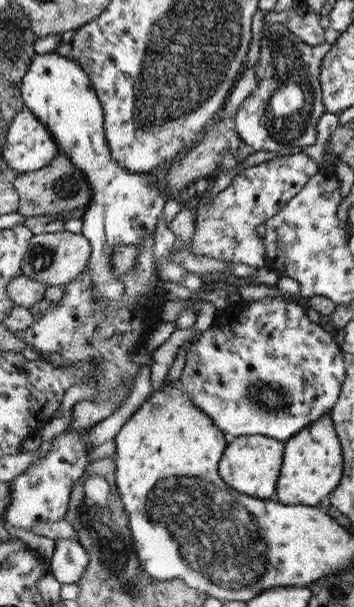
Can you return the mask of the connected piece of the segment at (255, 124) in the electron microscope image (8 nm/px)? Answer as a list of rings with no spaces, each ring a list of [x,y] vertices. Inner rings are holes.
[[[282,23],[265,25],[263,34],[259,61],[255,64],[258,87],[239,106],[234,127],[240,139],[255,152],[267,150],[292,155],[301,146],[314,144],[319,117],[326,113],[319,78],[322,76],[323,56],[331,46],[307,46]]]

